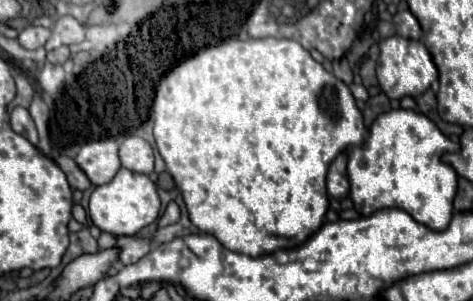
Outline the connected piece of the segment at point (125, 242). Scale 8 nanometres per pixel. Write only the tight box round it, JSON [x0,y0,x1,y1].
[115,236,151,266]

